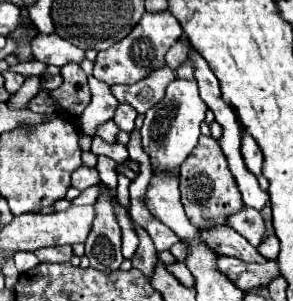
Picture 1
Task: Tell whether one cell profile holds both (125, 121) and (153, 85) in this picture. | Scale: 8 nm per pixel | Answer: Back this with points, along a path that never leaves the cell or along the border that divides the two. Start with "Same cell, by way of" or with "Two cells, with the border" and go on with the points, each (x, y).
Two cells, with the border (119, 103), (129, 104), (129, 106), (133, 106), (133, 108), (137, 111), (137, 114)

